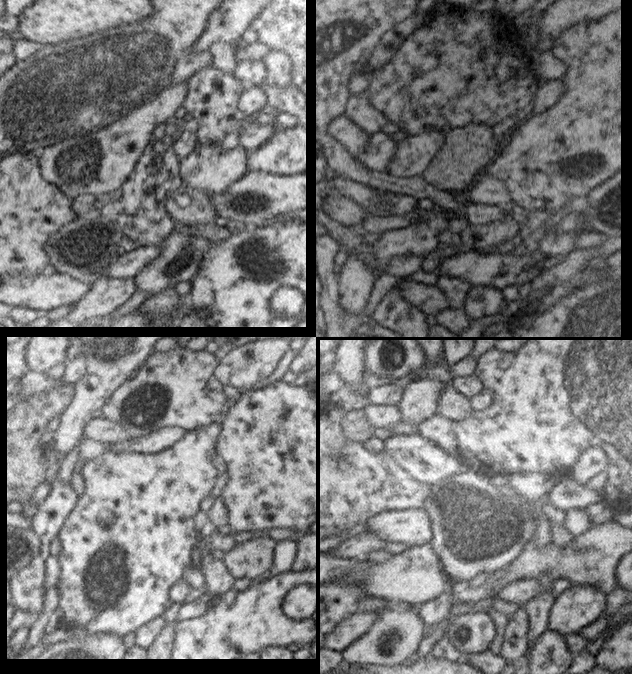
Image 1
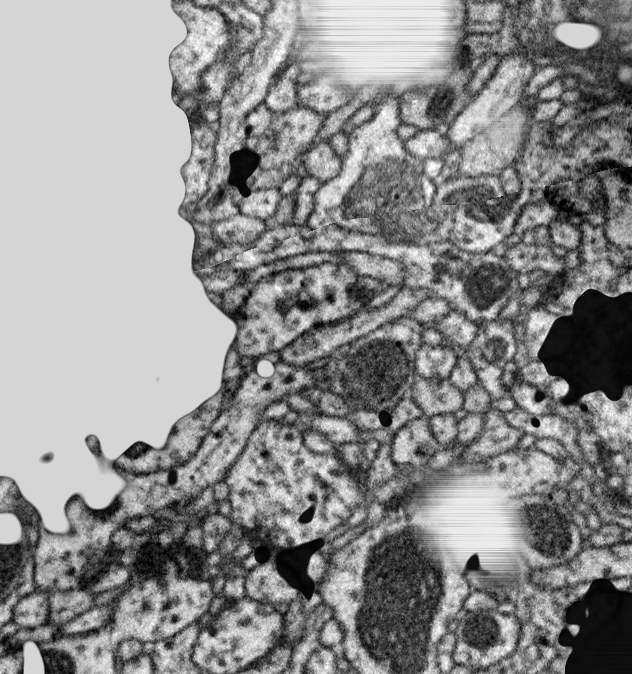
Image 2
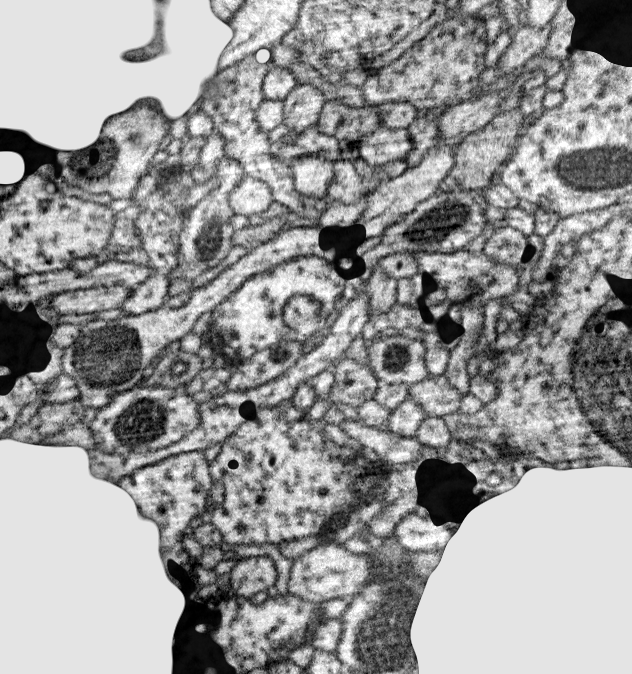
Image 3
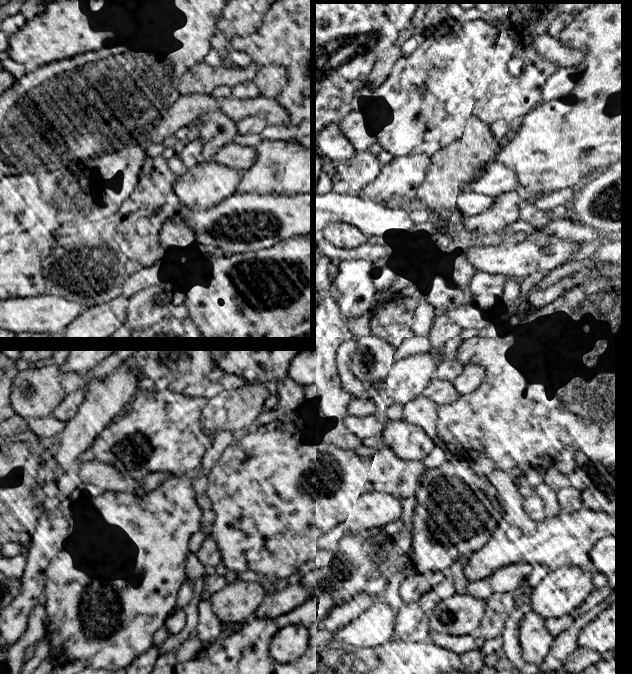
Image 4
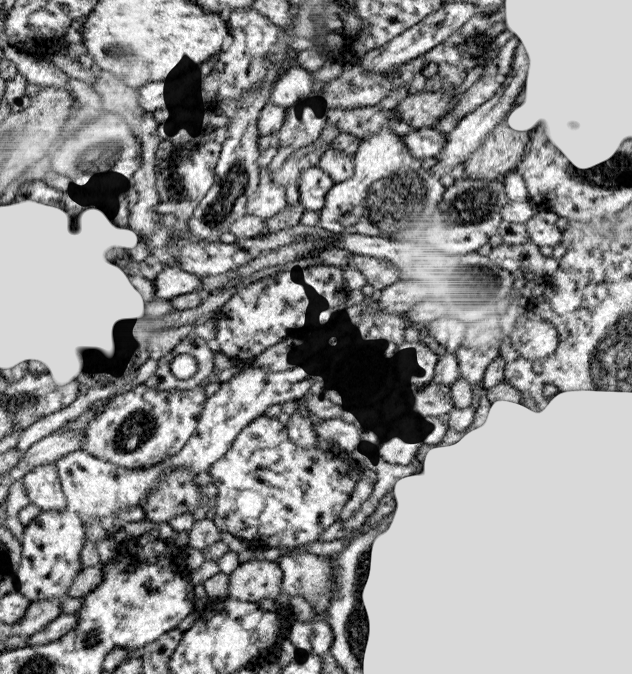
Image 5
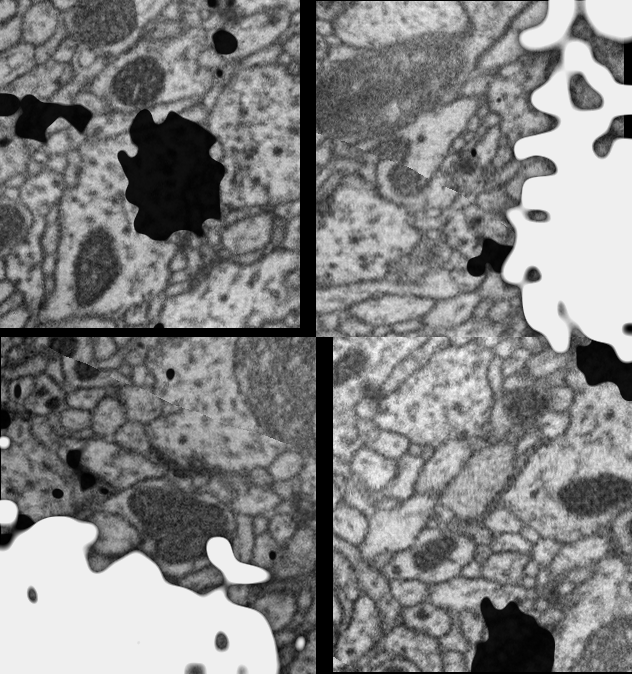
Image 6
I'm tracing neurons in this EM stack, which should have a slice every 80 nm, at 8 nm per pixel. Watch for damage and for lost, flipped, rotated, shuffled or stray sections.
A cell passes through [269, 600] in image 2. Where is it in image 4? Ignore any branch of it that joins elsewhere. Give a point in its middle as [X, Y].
[238, 601]

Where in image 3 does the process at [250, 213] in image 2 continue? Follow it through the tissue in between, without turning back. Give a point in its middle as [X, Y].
[250, 197]

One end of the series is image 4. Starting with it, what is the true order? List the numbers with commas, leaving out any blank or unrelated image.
4, 1, 6, 3, 5, 2

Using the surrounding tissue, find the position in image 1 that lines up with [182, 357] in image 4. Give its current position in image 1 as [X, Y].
[175, 320]

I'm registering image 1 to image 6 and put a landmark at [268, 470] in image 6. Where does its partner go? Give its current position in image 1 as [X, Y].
[573, 467]

